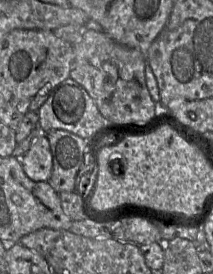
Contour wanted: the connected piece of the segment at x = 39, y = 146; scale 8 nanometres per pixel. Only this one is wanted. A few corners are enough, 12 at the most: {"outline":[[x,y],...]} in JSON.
{"outline":[[46,134],[19,159],[29,178],[50,180],[53,155]]}

